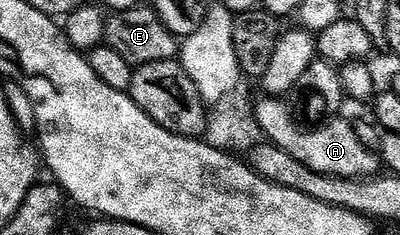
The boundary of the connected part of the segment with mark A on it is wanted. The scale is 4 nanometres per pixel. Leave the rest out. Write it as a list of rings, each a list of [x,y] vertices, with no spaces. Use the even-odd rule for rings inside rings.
[[[272,94],[265,95],[263,98],[265,100],[255,101],[256,126],[262,128],[265,137],[271,143],[286,150],[286,154],[294,154],[294,158],[310,166],[310,170],[327,176],[341,176],[347,180],[371,178],[381,171],[382,161],[379,155],[366,150],[366,147],[358,142],[358,135],[355,134],[353,125],[348,120],[346,122],[338,120],[342,118],[332,118],[319,126],[303,128],[292,117],[291,110],[280,101],[283,99]]]

